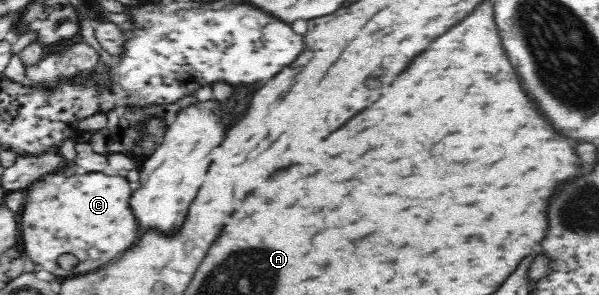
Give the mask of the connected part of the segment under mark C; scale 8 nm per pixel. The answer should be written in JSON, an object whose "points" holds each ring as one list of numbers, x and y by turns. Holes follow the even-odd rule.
{"points":[[46,174,44,179,34,182,24,191,23,248,32,257,36,269,46,269,60,277,96,269,134,245,138,237,138,221,130,197,132,187,122,175],[62,253,72,253,78,257,78,265,72,271,58,265,58,255]]}

